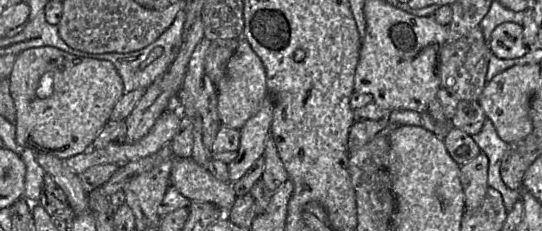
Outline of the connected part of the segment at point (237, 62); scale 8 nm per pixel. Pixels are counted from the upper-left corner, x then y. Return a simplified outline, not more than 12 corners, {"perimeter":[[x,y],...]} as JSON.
{"perimeter":[[244,37],[216,89],[237,130],[269,97],[265,66]]}

